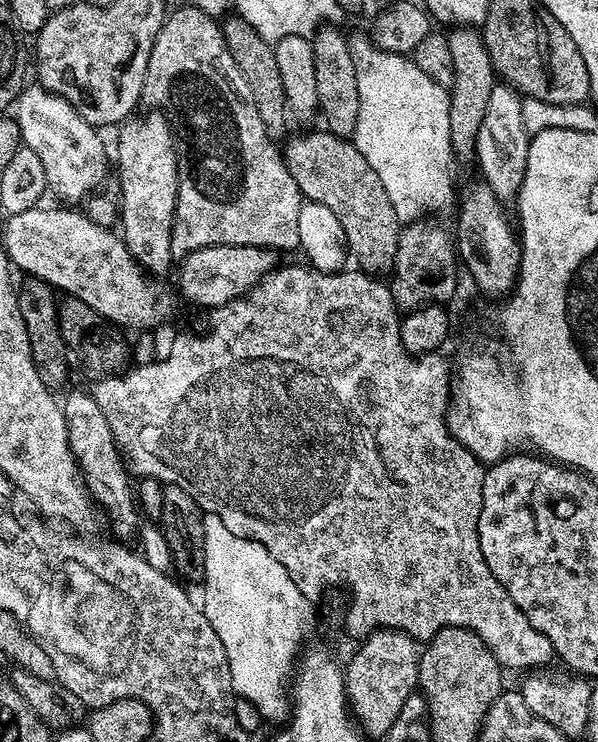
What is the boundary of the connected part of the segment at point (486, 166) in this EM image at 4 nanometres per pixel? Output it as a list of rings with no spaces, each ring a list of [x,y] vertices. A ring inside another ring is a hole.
[[[497,83],[496,89],[490,94],[490,102],[486,106],[486,118],[482,118],[482,126],[478,126],[476,139],[475,163],[480,163],[483,183],[490,186],[494,198],[502,202],[514,201],[521,195],[524,180],[529,173],[526,170],[528,161],[528,142],[530,134],[522,122],[521,97],[516,89],[507,84]]]

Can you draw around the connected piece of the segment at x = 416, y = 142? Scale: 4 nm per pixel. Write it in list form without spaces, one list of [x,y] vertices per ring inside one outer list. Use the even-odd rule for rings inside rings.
[[[356,32],[353,36],[347,37],[348,49],[350,50],[350,58],[354,58],[354,70],[358,74],[358,98],[360,105],[358,106],[358,126],[354,130],[354,134],[350,137],[353,144],[362,154],[362,158],[366,158],[366,162],[370,162],[370,166],[374,170],[374,174],[378,174],[378,178],[382,178],[382,186],[386,186],[386,193],[390,194],[390,206],[394,206],[394,212],[400,216],[401,225],[411,224],[419,221],[427,212],[432,212],[435,208],[440,208],[448,200],[448,160],[450,164],[450,149],[448,147],[448,98],[449,93],[442,85],[438,85],[431,80],[415,65],[412,58],[401,54],[399,51],[382,52],[379,47],[370,43],[369,37],[364,36],[360,32]]]

